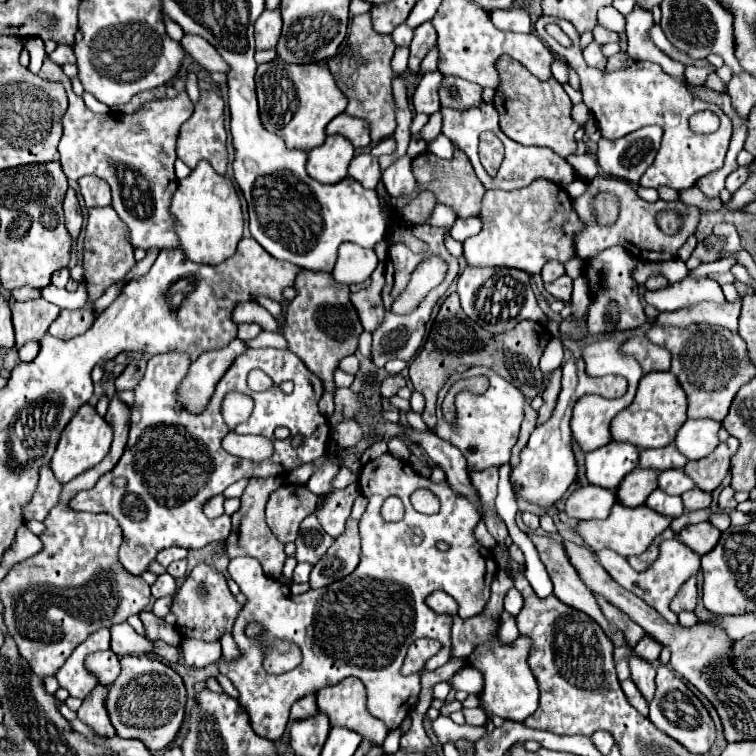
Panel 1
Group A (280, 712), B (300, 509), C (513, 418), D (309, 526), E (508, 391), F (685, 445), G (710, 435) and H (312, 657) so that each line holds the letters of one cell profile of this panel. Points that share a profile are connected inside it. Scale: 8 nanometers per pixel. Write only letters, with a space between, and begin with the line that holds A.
A H
B
C E
D
F G

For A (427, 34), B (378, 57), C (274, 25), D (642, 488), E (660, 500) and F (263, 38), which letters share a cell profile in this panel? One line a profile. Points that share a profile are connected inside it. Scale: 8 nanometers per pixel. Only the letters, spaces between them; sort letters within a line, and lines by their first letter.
A
B
C F
D
E

